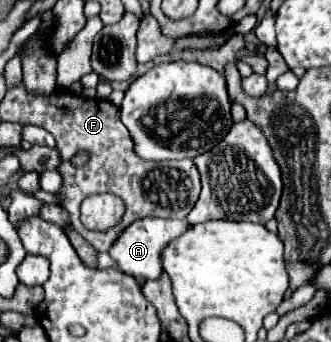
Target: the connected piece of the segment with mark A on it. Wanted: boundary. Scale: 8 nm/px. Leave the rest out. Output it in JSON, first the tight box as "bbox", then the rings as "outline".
{"bbox":[110,217,190,279],"outline":[[[146,217],[134,221],[130,227],[126,227],[126,233],[122,233],[114,247],[110,249],[110,257],[118,263],[118,267],[134,277],[142,279],[158,279],[162,275],[162,249],[176,237],[180,237],[186,229],[190,227],[188,221],[180,219],[156,219],[156,217]]]}

